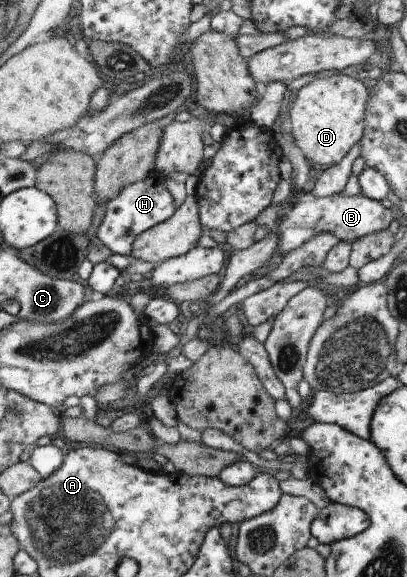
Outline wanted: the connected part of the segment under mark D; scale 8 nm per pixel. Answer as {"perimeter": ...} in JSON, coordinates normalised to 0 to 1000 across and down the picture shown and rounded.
{"perimeter":[[[835,127],[811,133],[771,137],[764,144],[732,156],[730,166],[715,185],[713,206],[717,215],[720,241],[757,277],[784,286],[828,286],[870,256],[870,251],[887,244],[899,225],[899,189],[909,154],[887,140],[887,128]]]}

